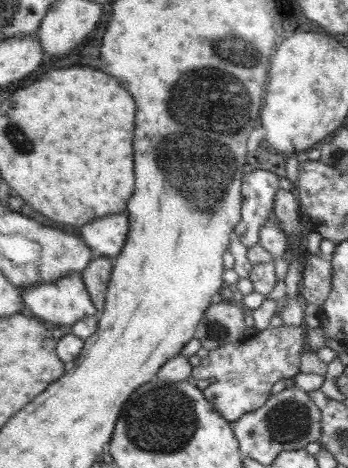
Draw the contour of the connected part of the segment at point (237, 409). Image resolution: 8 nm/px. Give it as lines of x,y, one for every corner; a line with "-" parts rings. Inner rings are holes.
270,325
250,337
209,350
209,354
201,358
201,363
197,367
192,367
190,380
215,377
215,383
203,390
202,395
225,421
233,425
243,415
263,407
272,396
271,390
277,381
286,379
290,382
300,372
301,354
307,347
303,326

